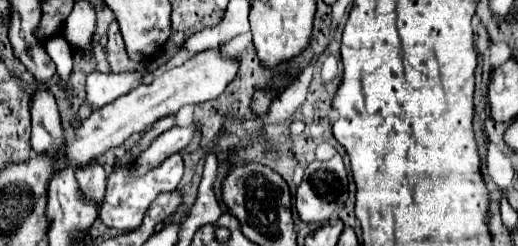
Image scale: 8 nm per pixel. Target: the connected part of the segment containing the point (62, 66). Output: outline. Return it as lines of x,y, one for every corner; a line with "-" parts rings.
54,35
54,39
46,41
46,51
50,55
50,59
56,63
56,73
60,77
60,87
64,91
68,91
68,81
70,81
70,69
68,69
68,59
72,59
70,55
70,43
62,37
62,35

